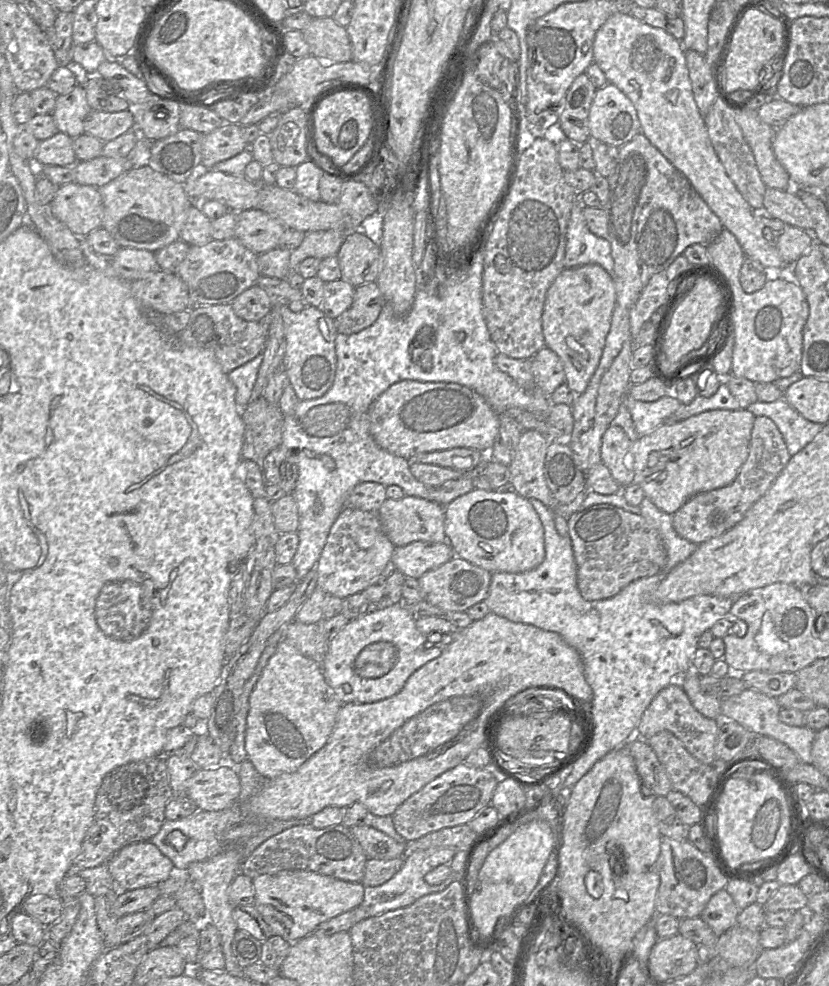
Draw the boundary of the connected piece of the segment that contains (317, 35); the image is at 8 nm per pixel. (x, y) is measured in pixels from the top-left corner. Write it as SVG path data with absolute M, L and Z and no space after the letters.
M333 17L313 18L302 30L305 41L310 47L310 54L324 66L353 60L351 41L345 27L339 25Z

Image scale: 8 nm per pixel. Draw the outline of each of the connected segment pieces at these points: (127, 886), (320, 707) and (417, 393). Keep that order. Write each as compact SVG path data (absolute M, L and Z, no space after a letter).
M150 841L123 847L106 865L121 891L157 885L175 872L173 862Z
M286 640L280 641L249 697L245 734L247 760L265 779L295 772L325 745L334 729L336 717L342 705L334 690L328 685L321 664L303 655Z
M402 380L392 384L369 408L369 431L389 453L414 460L419 453L457 447L479 450L483 460L499 429L499 414L475 390L450 382Z

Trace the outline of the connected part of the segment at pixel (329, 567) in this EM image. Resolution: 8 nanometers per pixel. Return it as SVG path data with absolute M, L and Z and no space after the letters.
M343 509L330 529L317 563L317 587L342 599L362 592L382 574L391 561L394 548L383 531L377 512Z

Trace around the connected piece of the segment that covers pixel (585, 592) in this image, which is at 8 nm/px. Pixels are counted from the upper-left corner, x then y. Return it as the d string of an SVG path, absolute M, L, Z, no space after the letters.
M597 504L572 514L568 531L577 564L577 585L585 600L612 598L633 581L654 576L666 566L667 553L660 533L641 514Z

